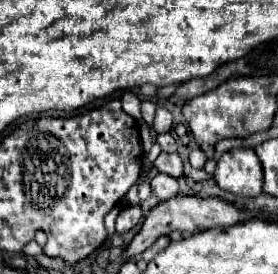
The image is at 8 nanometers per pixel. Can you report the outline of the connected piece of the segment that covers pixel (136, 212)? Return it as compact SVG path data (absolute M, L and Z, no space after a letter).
M127 206L119 212L117 216L117 224L115 224L115 232L117 234L125 234L129 232L133 226L137 226L141 220L141 206Z

